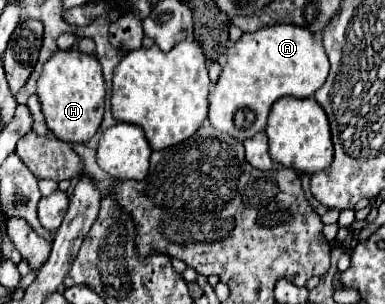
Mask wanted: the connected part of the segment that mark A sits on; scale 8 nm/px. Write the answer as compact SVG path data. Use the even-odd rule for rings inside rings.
M272 25L272 27L262 27L254 33L244 33L226 51L226 63L222 67L220 79L208 97L208 103L210 103L208 119L218 131L228 133L236 137L238 141L244 141L266 129L266 117L274 101L286 95L300 97L300 99L310 97L324 85L328 71L330 71L330 61L324 53L324 47L316 39L316 35L310 33L308 29L300 29L296 25Z

